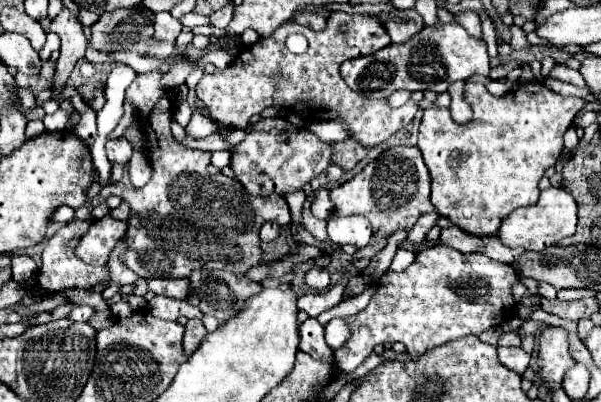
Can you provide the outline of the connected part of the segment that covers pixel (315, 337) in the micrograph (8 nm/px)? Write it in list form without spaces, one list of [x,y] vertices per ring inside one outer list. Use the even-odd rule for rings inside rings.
[[[309,317],[305,323],[301,323],[299,335],[301,335],[301,341],[299,341],[301,351],[309,353],[315,359],[333,361],[333,351],[329,349],[323,337],[323,325],[315,317]]]

